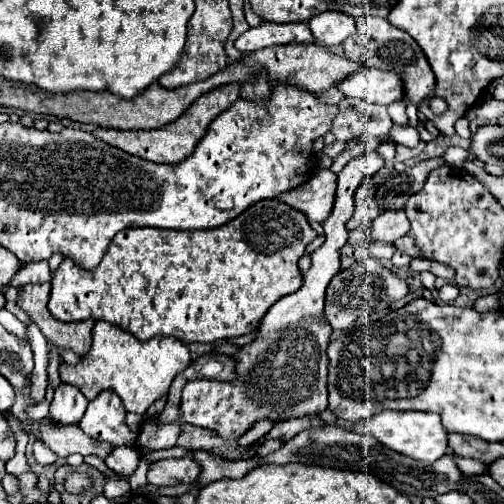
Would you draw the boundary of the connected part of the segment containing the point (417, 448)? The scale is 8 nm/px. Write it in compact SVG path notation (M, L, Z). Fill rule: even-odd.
M421 411L377 413L373 419L367 419L363 423L363 435L375 437L379 443L403 453L405 457L415 457L417 461L427 461L427 463L443 457L447 449L447 431L443 429L437 413L421 413Z

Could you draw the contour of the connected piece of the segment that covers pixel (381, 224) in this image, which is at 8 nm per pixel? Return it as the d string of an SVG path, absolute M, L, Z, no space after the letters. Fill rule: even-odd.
M403 209L397 211L385 211L381 217L377 217L371 225L371 235L375 241L393 243L399 237L403 237L409 231L409 219L405 217Z

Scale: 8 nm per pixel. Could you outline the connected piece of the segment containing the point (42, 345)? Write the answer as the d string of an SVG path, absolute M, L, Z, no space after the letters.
M27 323L27 337L29 337L29 345L33 347L33 353L35 353L33 397L43 397L45 387L47 387L47 351L49 351L49 343L47 343L45 335L41 333L41 329L33 323Z

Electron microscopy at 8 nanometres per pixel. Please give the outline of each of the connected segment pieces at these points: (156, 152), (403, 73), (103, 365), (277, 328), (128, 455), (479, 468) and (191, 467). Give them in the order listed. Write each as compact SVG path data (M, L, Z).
M229 83L229 85L223 85L223 87L217 87L209 93L205 93L203 97L199 97L177 121L161 127L161 129L151 129L151 131L115 131L115 129L103 129L103 127L97 127L93 131L95 137L99 137L101 141L113 145L113 147L119 147L131 155L137 155L137 157L143 157L147 161L153 161L153 163L181 163L183 159L189 157L189 153L195 151L197 143L205 137L211 121L221 115L223 111L229 109L229 105L233 105L237 99L239 99L239 83Z
M359 17L357 19L357 29L351 37L347 37L341 43L345 57L357 61L359 65L373 65L377 69L385 69L385 71L395 71L401 81L403 81L403 89L405 89L405 101L419 105L423 99L431 99L433 97L433 87L435 87L435 75L431 73L431 65L425 57L425 53L419 49L417 41L393 27L387 19L379 19L379 17Z
M97 321L93 327L93 345L91 351L81 359L79 365L63 363L59 375L65 383L71 383L81 389L81 393L91 401L103 389L113 389L127 411L145 415L145 411L163 395L175 375L183 373L191 363L191 353L185 343L175 337L155 337L149 341L139 341L137 337L119 329L119 325L109 321Z
M375 151L363 153L355 159L351 159L341 173L337 175L337 197L335 197L335 207L329 219L323 223L325 229L325 243L311 253L311 269L303 275L303 285L299 291L281 297L269 313L263 317L259 325L259 335L253 343L243 345L243 349L233 357L237 361L237 381L211 381L211 379L195 379L189 381L183 387L183 399L181 399L181 411L183 411L183 421L213 429L217 431L223 439L239 439L247 429L253 427L255 421L261 417L269 417L273 423L289 417L301 417L301 415L317 415L327 407L327 345L331 337L331 325L327 325L325 313L323 313L323 303L325 303L325 289L329 281L333 279L335 273L339 273L339 249L347 243L347 229L345 223L349 221L353 213L353 193L359 187L361 179L365 175L373 175L383 167L383 161Z
M115 447L113 453L109 453L109 457L105 459L105 463L107 463L107 467L111 467L117 473L131 475L137 469L139 453L129 447Z
M447 449L446 451L446 455L447 454L451 454L454 457L454 460L456 461L458 468L465 475L489 473L488 466L485 465L484 463L481 463L480 461L475 461L474 459L467 459L467 458L459 457L455 455L454 453L451 453L449 449Z
M161 459L151 463L147 471L149 485L155 487L175 487L175 485L189 485L199 475L199 465L193 459Z

